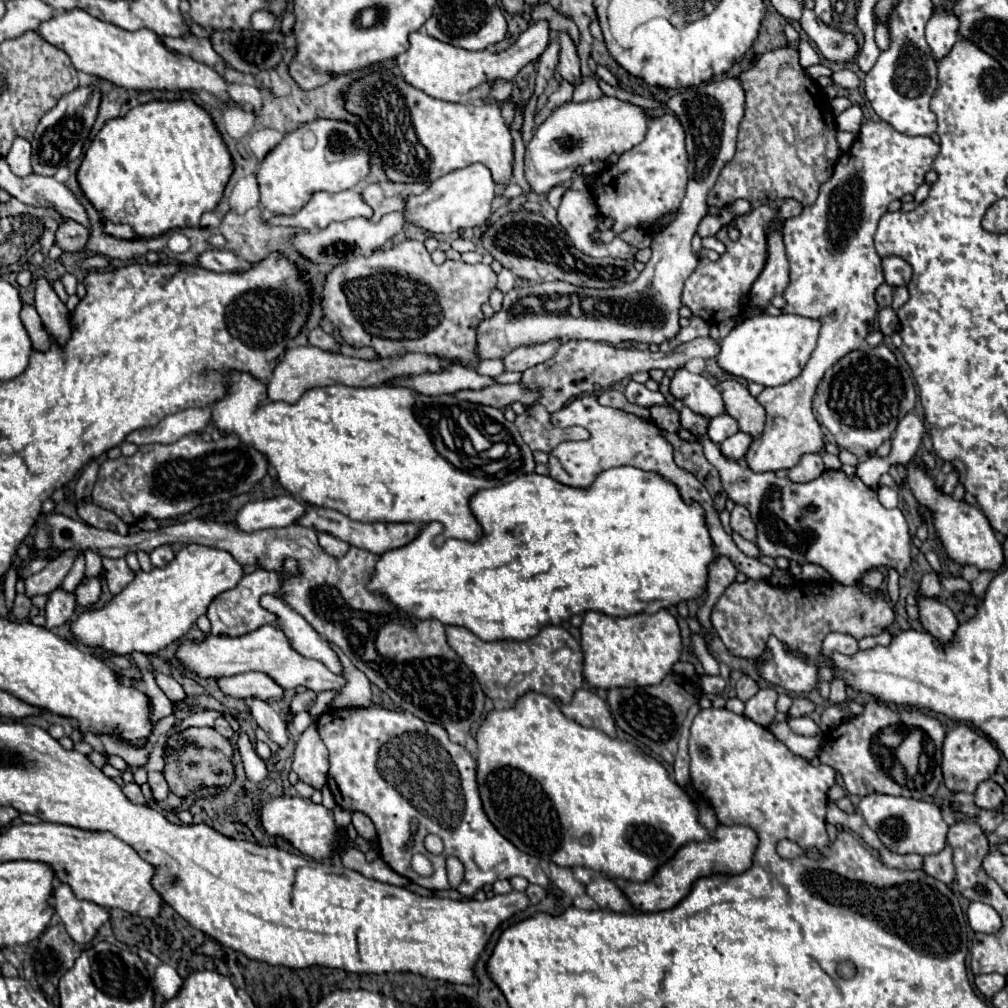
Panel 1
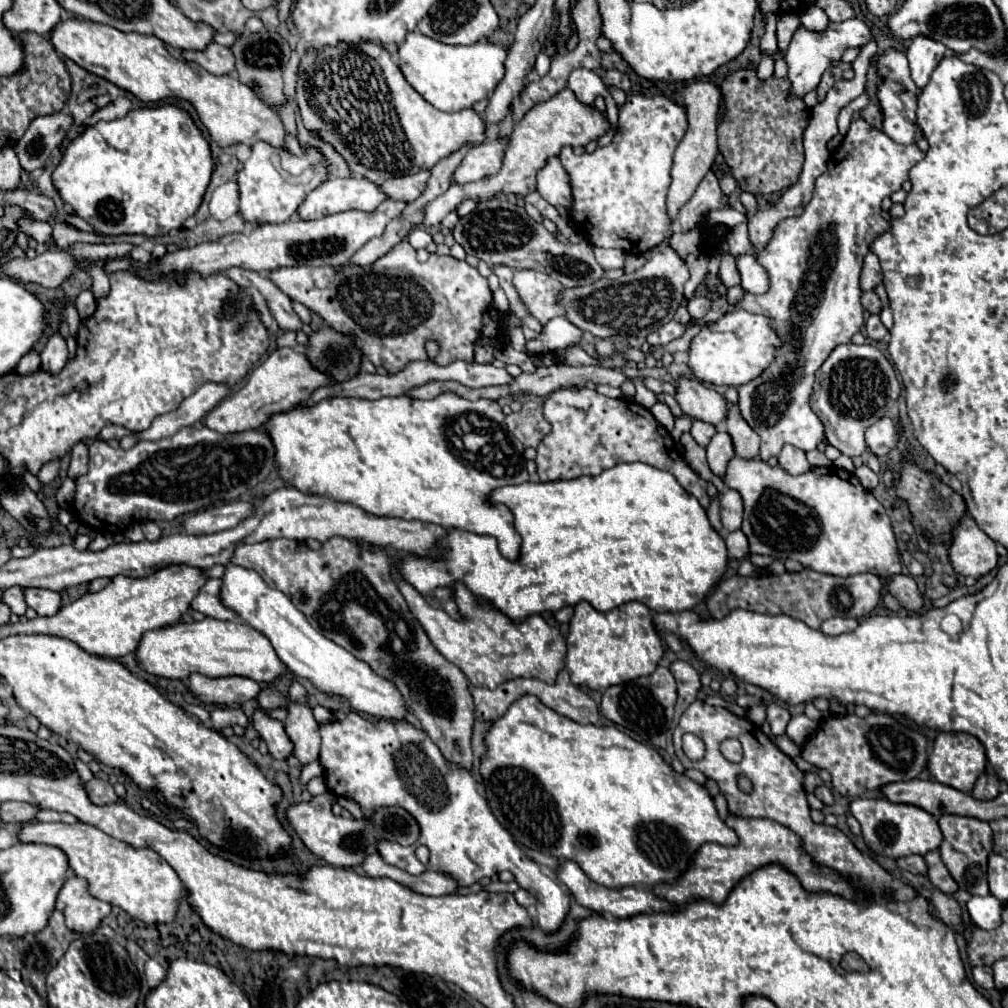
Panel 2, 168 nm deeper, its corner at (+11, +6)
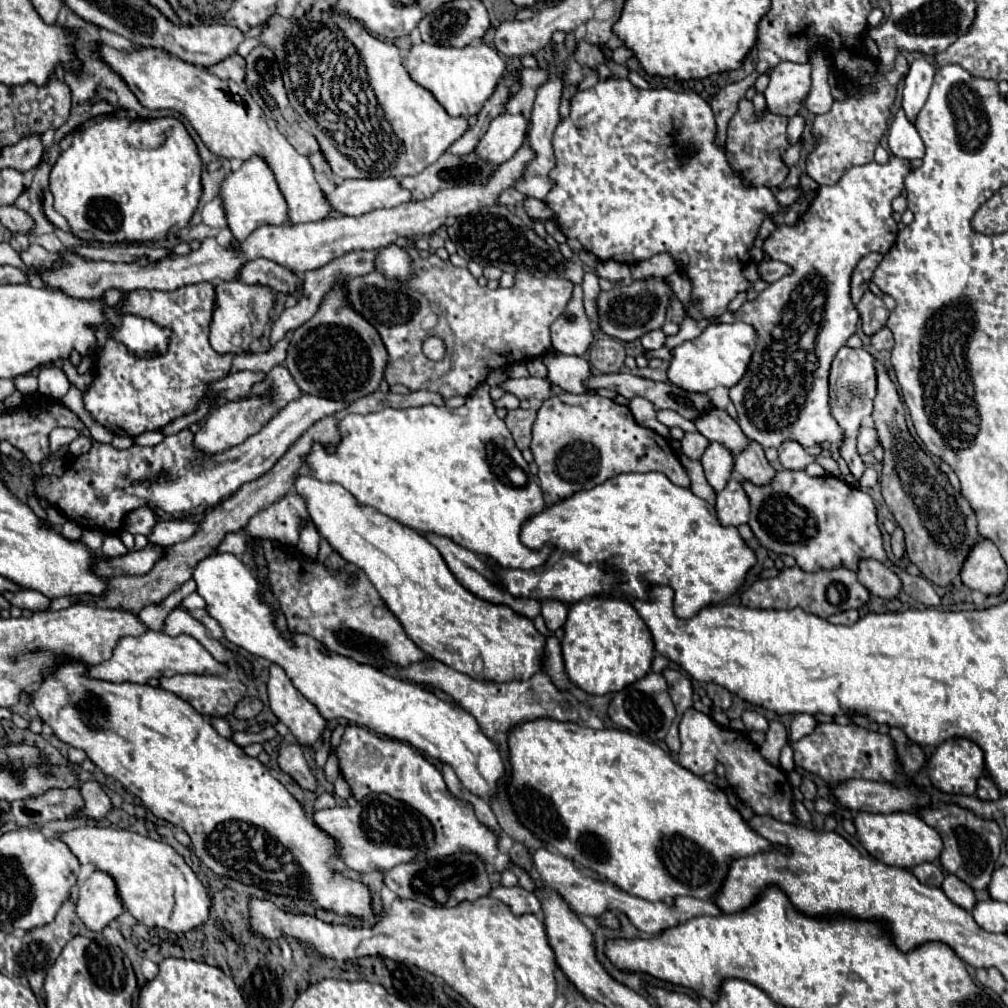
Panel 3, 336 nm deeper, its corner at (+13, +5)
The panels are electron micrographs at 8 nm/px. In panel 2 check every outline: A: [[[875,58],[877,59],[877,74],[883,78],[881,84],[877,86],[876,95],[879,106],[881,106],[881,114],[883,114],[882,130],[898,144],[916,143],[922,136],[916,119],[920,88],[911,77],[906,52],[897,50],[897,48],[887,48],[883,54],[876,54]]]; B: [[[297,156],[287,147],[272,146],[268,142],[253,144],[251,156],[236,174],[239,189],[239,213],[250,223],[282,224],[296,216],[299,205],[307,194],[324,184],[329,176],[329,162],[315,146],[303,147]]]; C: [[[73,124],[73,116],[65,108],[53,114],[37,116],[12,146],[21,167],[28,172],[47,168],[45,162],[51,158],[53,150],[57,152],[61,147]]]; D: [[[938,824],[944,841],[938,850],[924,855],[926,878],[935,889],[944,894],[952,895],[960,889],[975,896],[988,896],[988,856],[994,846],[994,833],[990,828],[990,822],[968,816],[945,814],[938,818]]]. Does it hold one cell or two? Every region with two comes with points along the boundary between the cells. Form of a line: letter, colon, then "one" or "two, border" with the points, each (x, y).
A: one
B: one
C: one
D: two, border (938, 850), (942, 863), (958, 888)

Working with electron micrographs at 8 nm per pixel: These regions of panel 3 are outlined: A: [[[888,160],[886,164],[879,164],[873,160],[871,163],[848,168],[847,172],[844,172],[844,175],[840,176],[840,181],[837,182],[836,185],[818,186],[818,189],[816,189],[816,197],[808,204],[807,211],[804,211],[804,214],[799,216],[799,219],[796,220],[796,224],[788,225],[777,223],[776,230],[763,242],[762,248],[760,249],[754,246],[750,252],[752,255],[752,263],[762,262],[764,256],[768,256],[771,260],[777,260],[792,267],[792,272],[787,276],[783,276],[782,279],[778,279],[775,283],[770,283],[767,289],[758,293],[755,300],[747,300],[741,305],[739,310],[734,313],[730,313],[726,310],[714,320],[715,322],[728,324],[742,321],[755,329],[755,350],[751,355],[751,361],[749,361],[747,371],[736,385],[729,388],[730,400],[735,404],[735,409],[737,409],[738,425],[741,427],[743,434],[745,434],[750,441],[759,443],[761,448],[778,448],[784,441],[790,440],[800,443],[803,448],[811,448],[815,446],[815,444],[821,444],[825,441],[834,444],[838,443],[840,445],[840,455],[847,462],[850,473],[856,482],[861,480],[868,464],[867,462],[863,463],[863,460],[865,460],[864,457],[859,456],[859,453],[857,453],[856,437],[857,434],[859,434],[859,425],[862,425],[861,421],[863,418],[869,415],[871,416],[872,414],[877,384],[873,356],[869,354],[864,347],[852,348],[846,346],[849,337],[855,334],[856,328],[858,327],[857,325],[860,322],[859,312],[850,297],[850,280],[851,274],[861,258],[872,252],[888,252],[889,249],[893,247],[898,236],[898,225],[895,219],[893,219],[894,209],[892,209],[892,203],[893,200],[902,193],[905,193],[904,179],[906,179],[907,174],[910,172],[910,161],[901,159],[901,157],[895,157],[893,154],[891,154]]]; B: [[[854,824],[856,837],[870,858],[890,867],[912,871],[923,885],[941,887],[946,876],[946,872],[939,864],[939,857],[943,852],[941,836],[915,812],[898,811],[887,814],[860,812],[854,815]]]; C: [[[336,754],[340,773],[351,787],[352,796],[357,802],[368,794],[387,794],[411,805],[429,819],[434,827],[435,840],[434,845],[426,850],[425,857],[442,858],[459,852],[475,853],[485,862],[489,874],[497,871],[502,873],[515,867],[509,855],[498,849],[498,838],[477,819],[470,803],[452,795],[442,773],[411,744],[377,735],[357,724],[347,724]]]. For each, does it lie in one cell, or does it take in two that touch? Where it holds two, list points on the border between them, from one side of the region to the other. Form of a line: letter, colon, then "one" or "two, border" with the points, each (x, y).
A: two, border (845, 346), (843, 345), (834, 354), (827, 376), (830, 413), (844, 435), (840, 444)
B: two, border (938, 863), (935, 861), (921, 862), (909, 869)
C: one

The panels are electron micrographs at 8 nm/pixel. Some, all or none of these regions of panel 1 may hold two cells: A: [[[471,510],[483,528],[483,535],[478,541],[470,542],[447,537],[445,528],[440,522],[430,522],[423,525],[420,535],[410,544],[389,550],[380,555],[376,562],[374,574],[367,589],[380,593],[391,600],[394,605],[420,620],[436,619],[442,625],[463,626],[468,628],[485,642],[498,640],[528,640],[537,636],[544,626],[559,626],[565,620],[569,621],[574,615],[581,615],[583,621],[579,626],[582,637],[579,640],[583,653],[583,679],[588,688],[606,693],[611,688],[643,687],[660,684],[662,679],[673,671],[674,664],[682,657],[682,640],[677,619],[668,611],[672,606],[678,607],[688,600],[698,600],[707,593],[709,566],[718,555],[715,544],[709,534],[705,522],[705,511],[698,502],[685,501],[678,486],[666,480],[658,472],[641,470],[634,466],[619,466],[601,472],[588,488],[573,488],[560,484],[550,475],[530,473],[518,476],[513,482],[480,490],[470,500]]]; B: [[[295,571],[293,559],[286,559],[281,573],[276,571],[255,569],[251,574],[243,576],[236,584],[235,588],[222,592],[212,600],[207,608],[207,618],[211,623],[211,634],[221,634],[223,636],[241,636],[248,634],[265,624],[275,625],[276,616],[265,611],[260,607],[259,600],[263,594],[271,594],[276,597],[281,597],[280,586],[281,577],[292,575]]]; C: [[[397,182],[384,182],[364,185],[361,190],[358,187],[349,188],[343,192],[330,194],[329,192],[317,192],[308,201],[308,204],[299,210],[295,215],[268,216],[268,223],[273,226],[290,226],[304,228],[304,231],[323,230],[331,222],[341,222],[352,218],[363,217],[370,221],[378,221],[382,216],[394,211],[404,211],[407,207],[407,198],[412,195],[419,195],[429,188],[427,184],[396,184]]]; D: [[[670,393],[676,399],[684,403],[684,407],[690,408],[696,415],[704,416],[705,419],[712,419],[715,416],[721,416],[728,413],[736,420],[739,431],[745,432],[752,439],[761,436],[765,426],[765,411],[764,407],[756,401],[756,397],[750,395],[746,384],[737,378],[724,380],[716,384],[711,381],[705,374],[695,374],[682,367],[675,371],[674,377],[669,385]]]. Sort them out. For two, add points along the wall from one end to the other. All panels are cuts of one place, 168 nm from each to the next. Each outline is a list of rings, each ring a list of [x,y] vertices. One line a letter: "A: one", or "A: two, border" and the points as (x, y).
A: two, border (667, 610), (662, 608), (653, 613), (626, 616), (589, 610), (582, 616)
B: one
C: two, border (361, 190), (361, 196), (372, 209), (372, 214), (368, 218)
D: two, border (718, 384), (717, 386), (720, 390), (726, 412)

